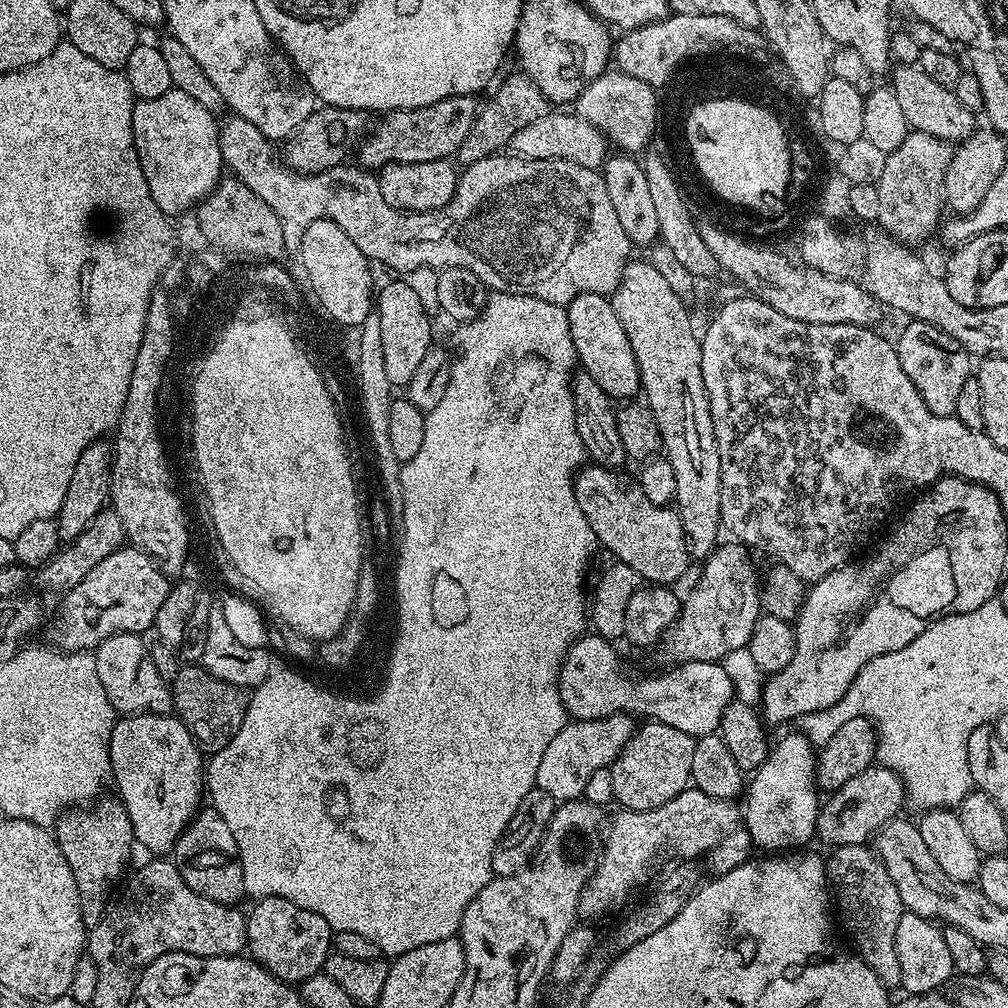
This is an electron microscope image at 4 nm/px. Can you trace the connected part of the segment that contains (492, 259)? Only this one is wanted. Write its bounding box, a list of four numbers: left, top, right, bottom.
[219,114,634,306]

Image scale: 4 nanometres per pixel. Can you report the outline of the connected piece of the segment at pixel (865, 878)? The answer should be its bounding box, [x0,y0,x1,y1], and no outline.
[826,844,906,989]

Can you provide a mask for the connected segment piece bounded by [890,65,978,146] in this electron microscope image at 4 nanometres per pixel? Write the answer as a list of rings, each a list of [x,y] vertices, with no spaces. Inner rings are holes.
[[[899,65],[890,73],[890,86],[898,98],[900,108],[906,117],[909,129],[922,134],[934,134],[934,138],[945,140],[950,145],[962,143],[977,131],[977,117],[962,102],[958,102],[955,91],[946,86],[938,86],[927,74],[922,74],[919,66]]]

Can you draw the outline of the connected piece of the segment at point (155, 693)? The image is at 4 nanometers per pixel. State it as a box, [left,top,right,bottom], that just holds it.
[94,632,173,716]

